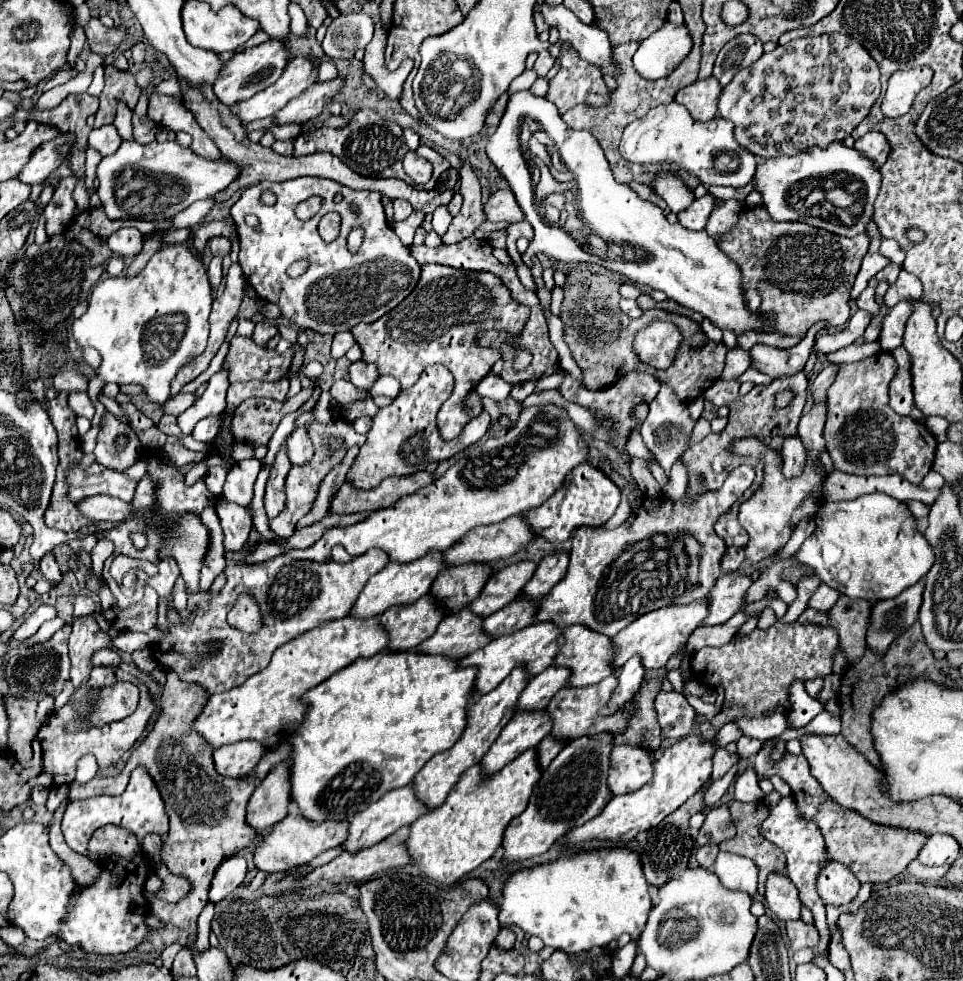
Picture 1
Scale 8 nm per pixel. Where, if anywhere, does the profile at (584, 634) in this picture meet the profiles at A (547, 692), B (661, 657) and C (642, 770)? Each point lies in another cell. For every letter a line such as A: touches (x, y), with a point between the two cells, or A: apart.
A: touches (566, 666)
B: touches (615, 653)
C: apart

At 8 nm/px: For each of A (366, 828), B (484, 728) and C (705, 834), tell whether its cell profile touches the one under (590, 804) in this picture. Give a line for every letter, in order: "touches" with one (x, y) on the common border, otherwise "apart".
A: apart
B: apart
C: apart

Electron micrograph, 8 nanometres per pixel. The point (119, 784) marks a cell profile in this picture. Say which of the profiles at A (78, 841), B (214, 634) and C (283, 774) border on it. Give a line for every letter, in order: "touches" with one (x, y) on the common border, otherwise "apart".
A: touches (125, 789)
B: touches (190, 681)
C: touches (246, 809)

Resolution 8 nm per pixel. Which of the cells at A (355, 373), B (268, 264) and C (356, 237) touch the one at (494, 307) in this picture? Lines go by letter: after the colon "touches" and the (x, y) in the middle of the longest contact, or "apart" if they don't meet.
A: touches (372, 364)
B: touches (394, 307)
C: apart

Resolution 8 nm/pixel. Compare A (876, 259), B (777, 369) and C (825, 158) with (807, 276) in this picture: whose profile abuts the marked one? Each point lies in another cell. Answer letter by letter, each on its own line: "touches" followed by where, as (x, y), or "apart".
A: touches (860, 263)
B: touches (813, 326)
C: touches (810, 225)

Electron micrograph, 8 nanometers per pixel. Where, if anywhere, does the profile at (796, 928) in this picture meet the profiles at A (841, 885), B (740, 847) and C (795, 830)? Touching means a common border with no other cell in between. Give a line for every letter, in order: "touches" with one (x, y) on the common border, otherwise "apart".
A: apart
B: apart
C: touches (815, 946)

